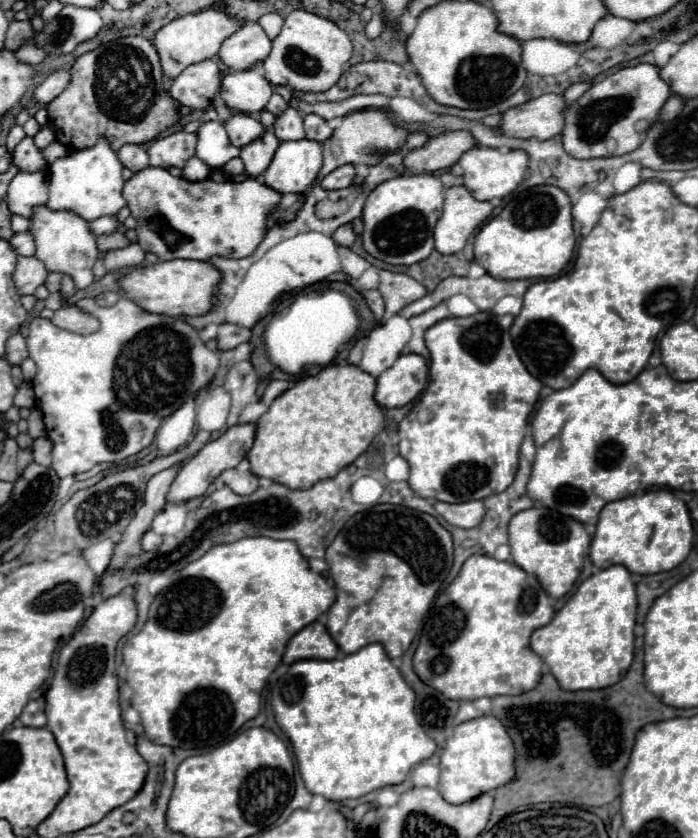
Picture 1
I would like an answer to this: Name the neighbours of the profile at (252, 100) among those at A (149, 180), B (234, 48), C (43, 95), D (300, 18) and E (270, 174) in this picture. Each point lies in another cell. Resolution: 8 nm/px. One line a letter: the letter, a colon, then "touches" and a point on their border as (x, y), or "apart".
A: apart
B: touches (245, 69)
C: apart
D: touches (266, 78)
E: apart

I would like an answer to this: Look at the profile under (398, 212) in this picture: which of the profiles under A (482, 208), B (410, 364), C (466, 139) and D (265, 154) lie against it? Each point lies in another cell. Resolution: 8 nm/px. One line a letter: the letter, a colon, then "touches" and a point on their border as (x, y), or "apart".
A: touches (436, 223)
B: apart
C: touches (419, 173)
D: apart

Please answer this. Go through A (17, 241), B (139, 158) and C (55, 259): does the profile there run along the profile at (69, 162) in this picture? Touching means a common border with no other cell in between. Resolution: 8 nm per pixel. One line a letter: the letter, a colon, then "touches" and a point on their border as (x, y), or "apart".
A: apart
B: touches (119, 159)
C: touches (70, 211)

